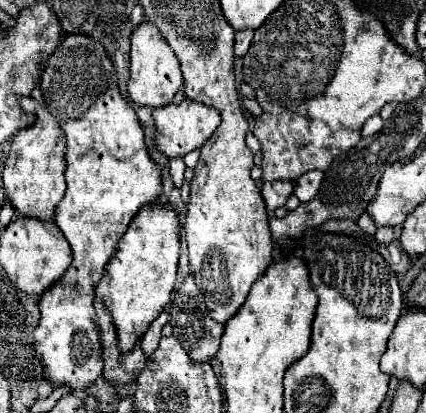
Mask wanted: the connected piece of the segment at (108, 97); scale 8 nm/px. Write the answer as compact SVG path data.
M81 34L63 36L63 40L43 66L39 88L47 110L57 118L61 130L67 136L67 190L63 200L55 208L55 222L71 246L73 262L67 268L67 272L59 278L59 282L49 286L41 294L41 318L35 328L35 354L41 358L43 378L49 380L55 388L67 386L71 390L85 390L103 374L99 328L95 322L97 314L93 306L95 286L101 280L105 264L113 256L119 238L129 228L129 222L137 216L137 212L143 206L155 204L159 200L161 170L147 154L139 118L135 110L119 94L113 62L99 42Z

